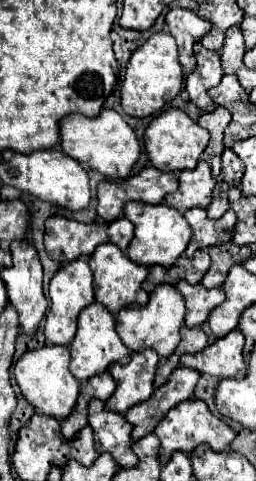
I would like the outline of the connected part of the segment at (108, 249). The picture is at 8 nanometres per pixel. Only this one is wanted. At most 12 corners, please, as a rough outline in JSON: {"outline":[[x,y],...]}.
{"outline":[[116,244],[88,258],[96,302],[118,314],[146,304],[150,268],[132,262]]}

